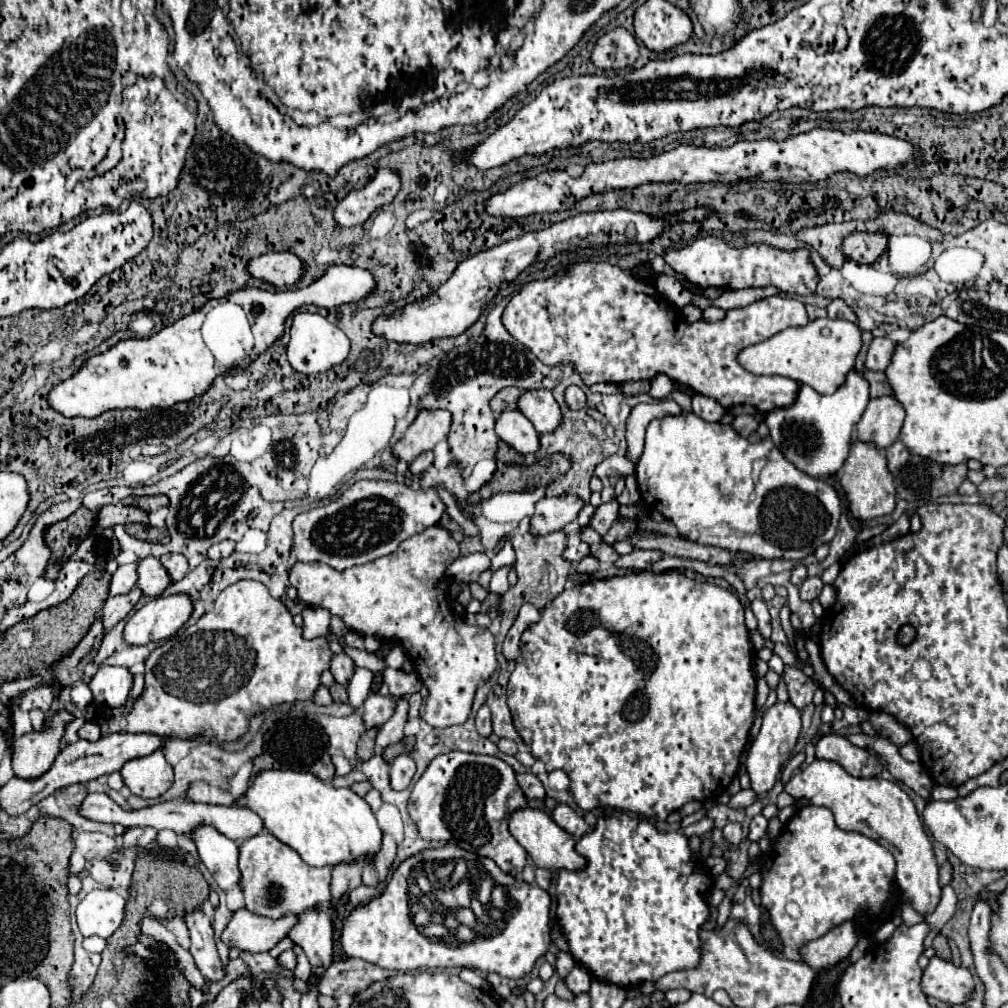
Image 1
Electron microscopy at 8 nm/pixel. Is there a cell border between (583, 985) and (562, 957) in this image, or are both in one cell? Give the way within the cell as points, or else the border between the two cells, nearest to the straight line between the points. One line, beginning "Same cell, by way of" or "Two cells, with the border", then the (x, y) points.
Two cells, with the border (563, 979), (577, 965)

